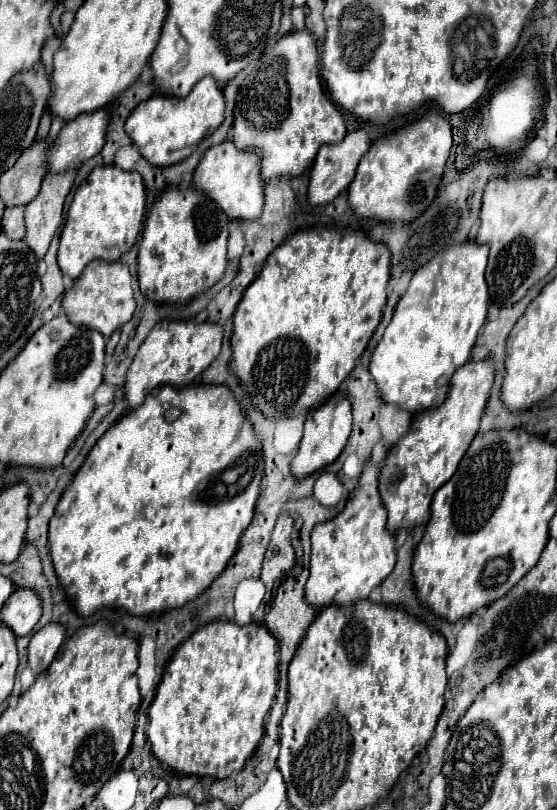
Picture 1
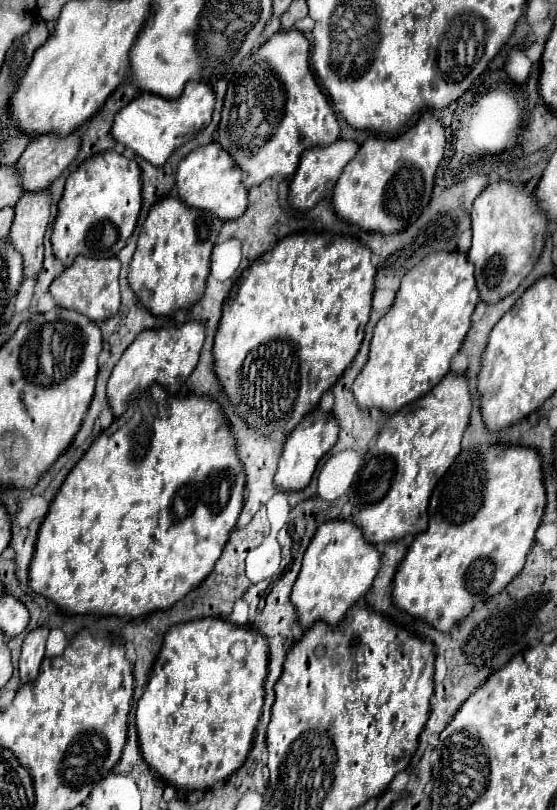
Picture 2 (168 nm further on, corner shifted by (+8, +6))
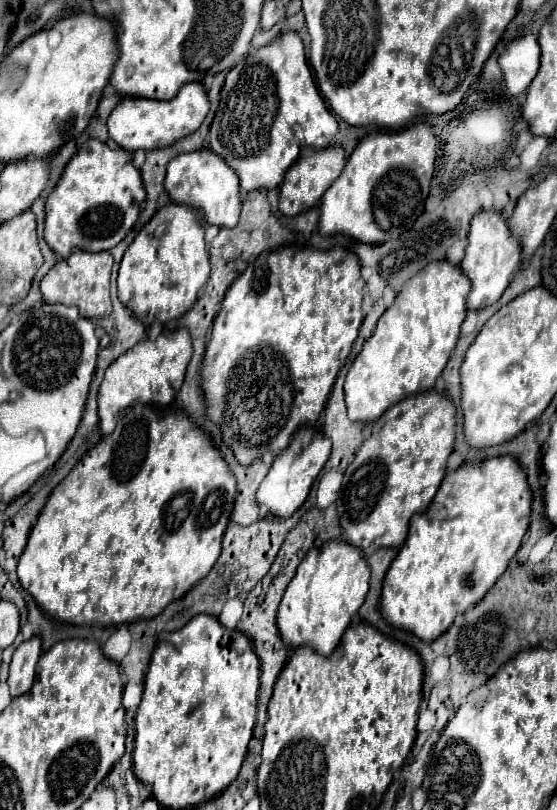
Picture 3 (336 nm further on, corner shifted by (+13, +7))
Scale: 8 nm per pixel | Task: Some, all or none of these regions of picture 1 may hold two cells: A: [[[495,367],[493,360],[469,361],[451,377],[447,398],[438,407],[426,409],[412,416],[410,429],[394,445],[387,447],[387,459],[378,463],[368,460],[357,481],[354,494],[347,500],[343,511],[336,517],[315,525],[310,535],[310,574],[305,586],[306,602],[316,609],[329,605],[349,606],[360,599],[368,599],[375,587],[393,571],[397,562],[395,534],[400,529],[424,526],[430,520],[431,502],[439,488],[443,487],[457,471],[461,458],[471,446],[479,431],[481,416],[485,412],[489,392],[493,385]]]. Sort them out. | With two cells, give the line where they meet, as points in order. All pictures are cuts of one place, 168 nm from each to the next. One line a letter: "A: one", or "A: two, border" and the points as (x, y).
A: two, border (382, 459), (383, 464), (377, 477), (377, 490), (386, 512), (385, 527), (394, 534)

